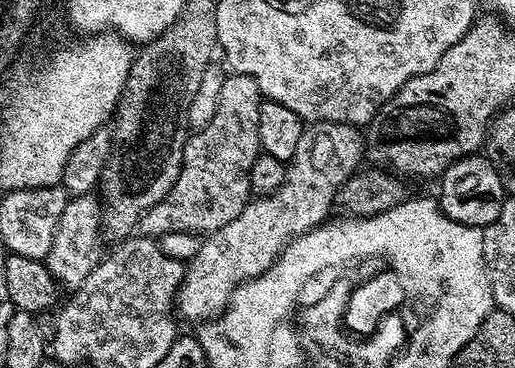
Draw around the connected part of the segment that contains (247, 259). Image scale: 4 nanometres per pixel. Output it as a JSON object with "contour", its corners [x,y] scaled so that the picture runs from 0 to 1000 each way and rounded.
{"contour":[[[633,326],[602,334],[581,375],[581,399],[573,408],[569,432],[559,438],[550,505],[542,505],[542,516],[534,516],[524,533],[485,541],[464,592],[449,592],[441,614],[404,633],[392,649],[386,690],[379,690],[379,701],[365,709],[359,761],[344,793],[340,837],[350,867],[383,870],[381,875],[419,870],[443,837],[445,813],[466,772],[511,747],[559,663],[567,663],[579,641],[608,628],[616,611],[631,606],[645,579],[639,573],[649,573],[654,519],[666,505],[666,495],[674,495],[674,484],[682,484],[687,467],[695,465],[699,446],[693,443],[705,435],[711,402],[703,361],[687,340],[645,337]]]}

